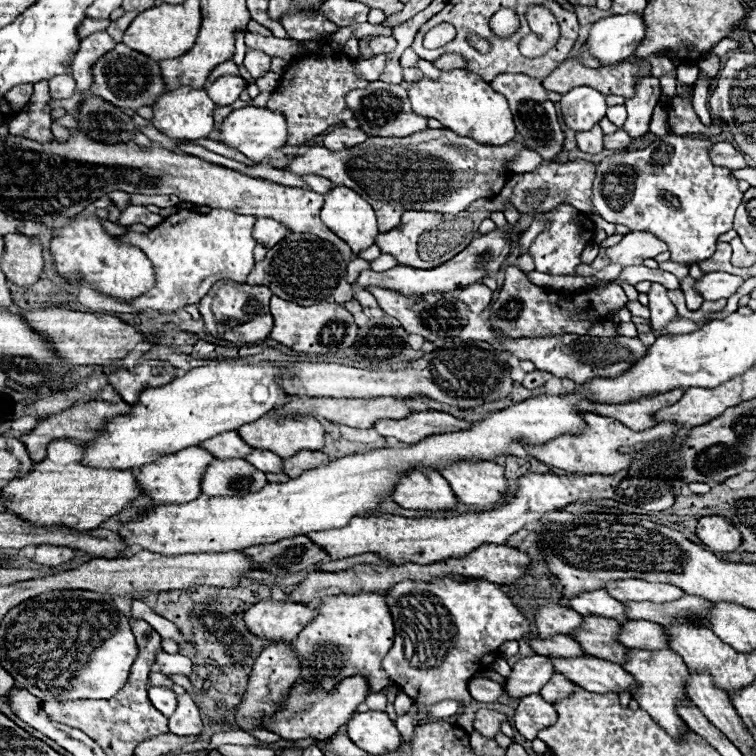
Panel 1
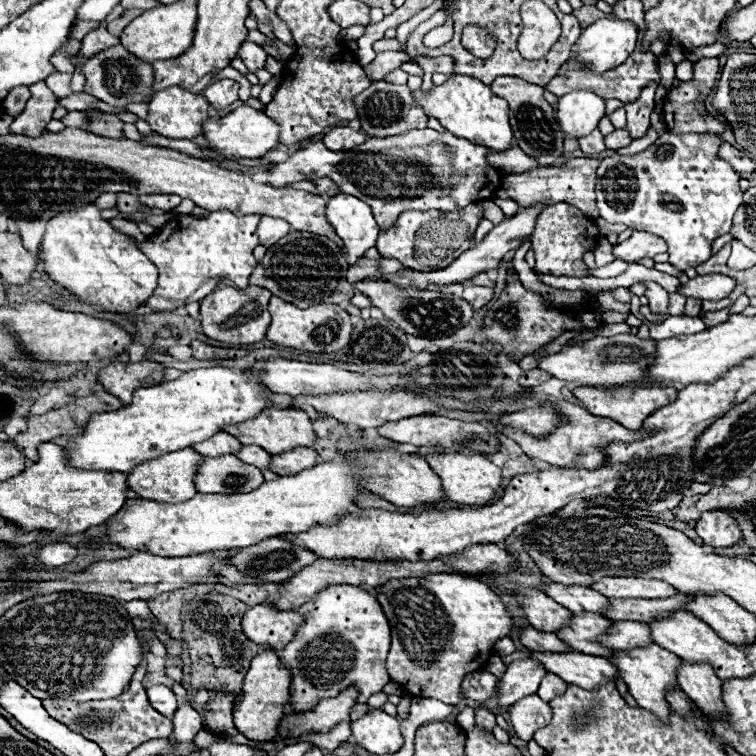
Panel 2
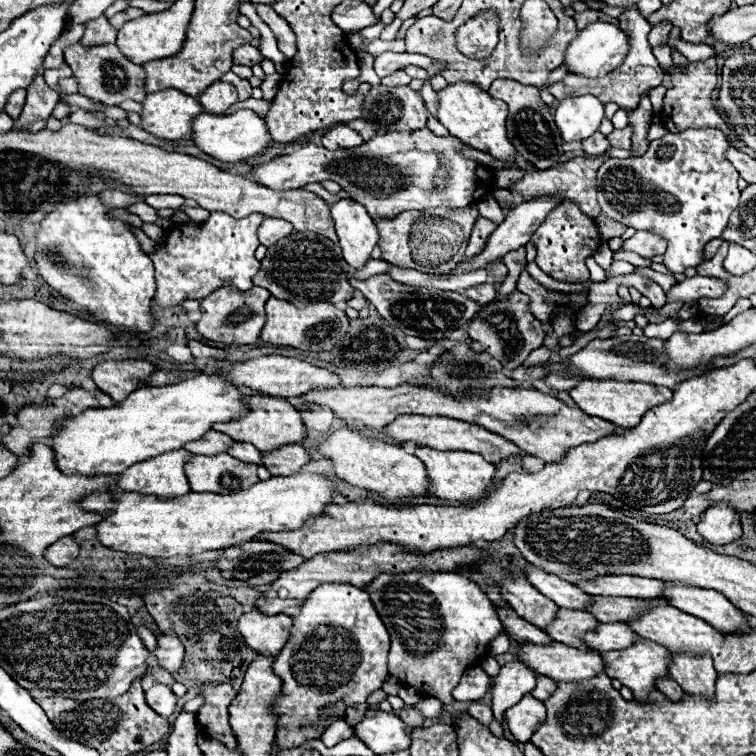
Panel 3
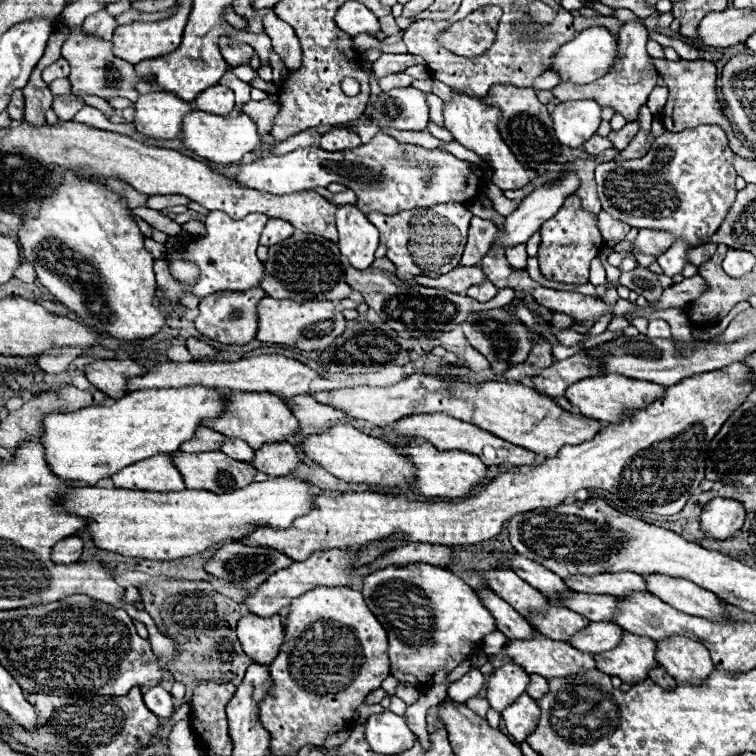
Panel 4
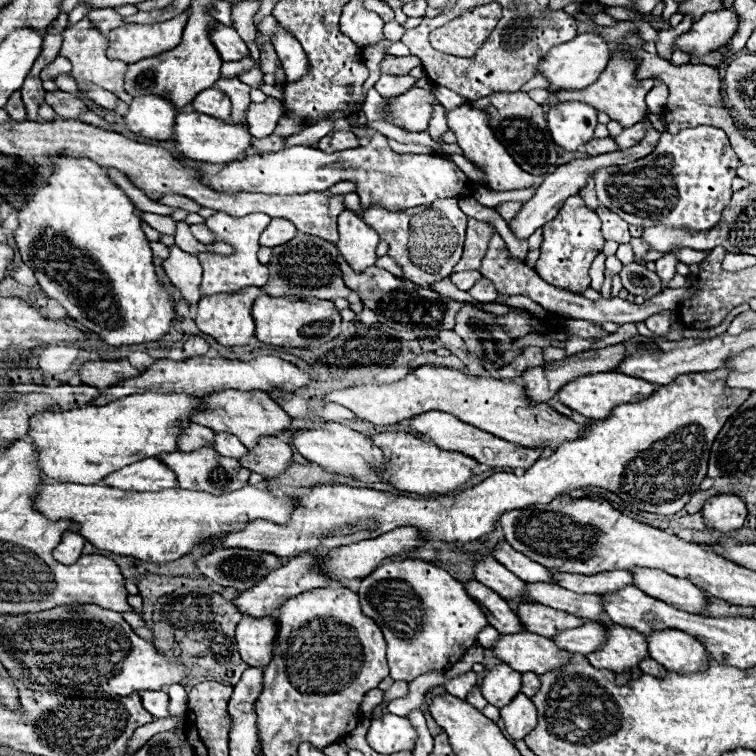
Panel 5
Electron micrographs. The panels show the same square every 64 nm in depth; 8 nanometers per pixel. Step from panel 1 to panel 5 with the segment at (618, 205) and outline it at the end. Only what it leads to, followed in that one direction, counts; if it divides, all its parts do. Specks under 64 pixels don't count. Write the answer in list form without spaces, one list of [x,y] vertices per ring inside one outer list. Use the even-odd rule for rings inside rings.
[[[696,126],[678,134],[662,132],[656,150],[646,158],[624,166],[596,170],[596,192],[602,206],[616,212],[628,224],[676,226],[688,232],[708,232],[732,200],[732,180],[736,178],[738,156],[730,148],[728,136],[714,126]],[[666,254],[664,258],[656,260],[656,274],[662,278],[662,284],[672,280],[672,276],[676,274],[676,264],[678,264],[678,258],[674,254]]]

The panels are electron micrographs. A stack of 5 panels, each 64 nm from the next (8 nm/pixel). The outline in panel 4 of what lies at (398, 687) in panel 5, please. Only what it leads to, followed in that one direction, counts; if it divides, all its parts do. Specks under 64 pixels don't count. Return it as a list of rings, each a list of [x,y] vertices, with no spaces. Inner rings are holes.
[[[400,682],[398,688],[396,688],[396,696],[402,698],[406,704],[412,704],[412,702],[418,700],[420,690],[416,690],[412,684],[404,684],[404,682]]]

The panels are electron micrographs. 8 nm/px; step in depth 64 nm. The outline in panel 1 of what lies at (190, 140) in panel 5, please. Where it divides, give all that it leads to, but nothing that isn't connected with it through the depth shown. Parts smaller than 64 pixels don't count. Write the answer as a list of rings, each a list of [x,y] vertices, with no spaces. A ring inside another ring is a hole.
[[[246,106],[240,110],[234,110],[222,124],[220,134],[216,138],[218,142],[224,142],[232,148],[236,148],[238,152],[242,152],[246,158],[254,160],[254,162],[262,162],[268,160],[272,152],[280,150],[282,146],[286,146],[288,140],[288,122],[286,116],[282,112],[274,112],[268,108],[258,108],[258,106]]]

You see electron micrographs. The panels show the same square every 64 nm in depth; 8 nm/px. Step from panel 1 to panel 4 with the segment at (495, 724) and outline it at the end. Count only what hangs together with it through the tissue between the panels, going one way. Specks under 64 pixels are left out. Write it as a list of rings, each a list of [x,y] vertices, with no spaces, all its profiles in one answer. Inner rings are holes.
[[[470,698],[470,700],[466,702],[466,706],[468,706],[474,714],[478,714],[480,718],[486,718],[486,712],[488,712],[488,708],[490,708],[488,700],[484,700],[484,698]]]

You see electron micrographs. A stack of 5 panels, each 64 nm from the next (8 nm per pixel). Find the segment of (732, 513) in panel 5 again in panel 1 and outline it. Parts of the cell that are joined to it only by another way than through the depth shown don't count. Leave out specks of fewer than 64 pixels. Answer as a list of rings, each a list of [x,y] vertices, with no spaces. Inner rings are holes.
[[[718,516],[700,518],[696,534],[702,540],[702,544],[708,546],[716,554],[734,552],[742,542],[736,526],[732,526],[730,522],[726,522],[724,518],[718,518]]]

